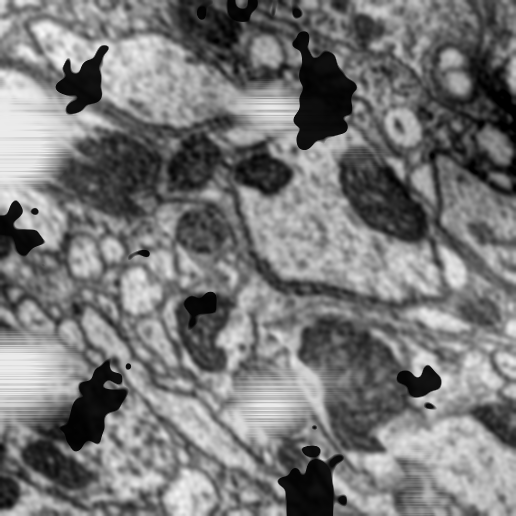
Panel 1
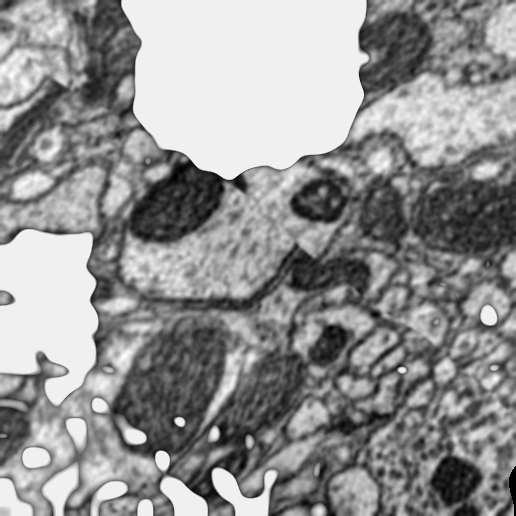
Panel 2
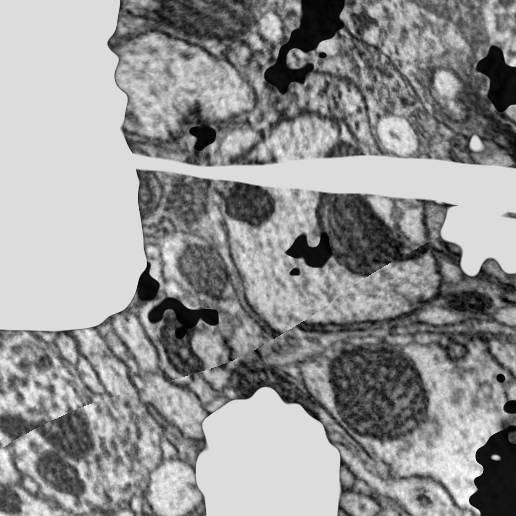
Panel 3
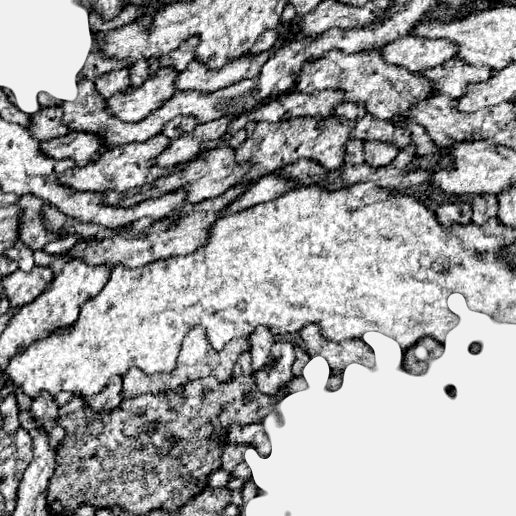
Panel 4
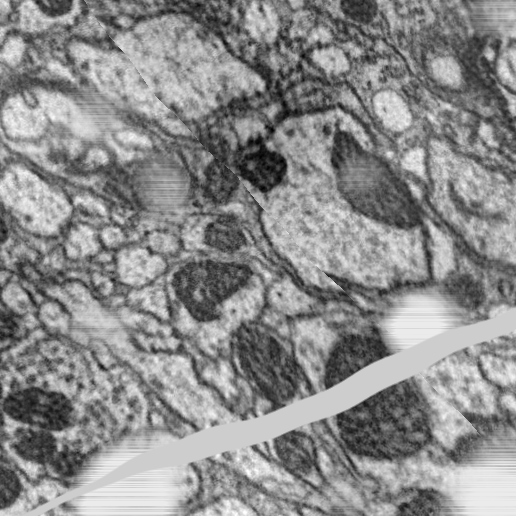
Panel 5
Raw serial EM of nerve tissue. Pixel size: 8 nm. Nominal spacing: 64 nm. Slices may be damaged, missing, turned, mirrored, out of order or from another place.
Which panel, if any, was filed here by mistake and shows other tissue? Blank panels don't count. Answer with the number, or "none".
4

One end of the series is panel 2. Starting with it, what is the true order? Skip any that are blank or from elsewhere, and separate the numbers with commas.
2, 3, 1, 5

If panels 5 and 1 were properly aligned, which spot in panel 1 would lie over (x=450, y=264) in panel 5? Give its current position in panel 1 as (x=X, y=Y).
(x=475, y=287)

